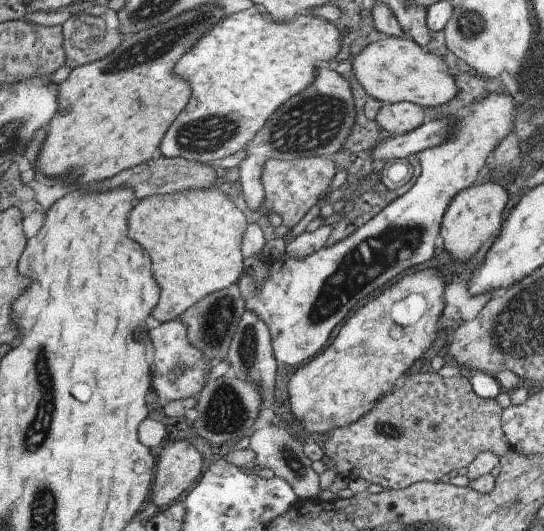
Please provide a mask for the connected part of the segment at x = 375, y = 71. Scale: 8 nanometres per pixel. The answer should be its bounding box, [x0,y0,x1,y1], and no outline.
[352,36,460,108]

